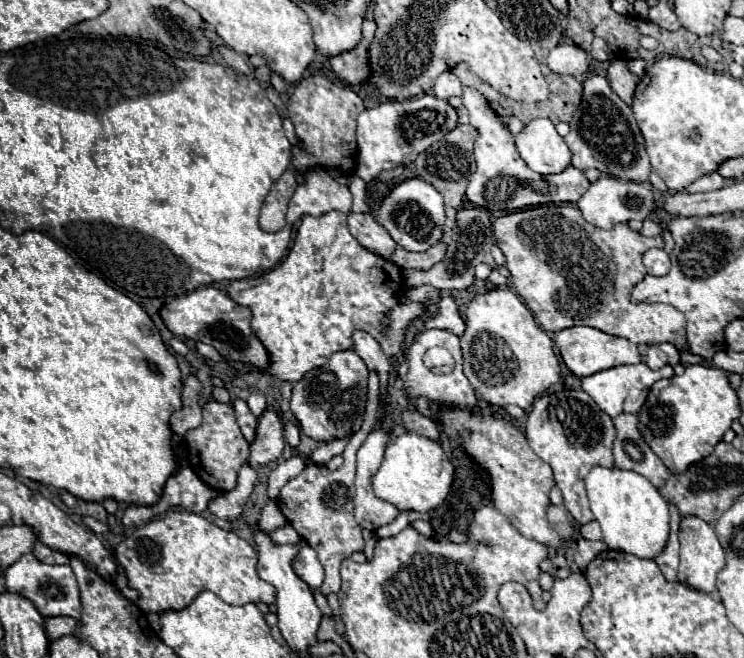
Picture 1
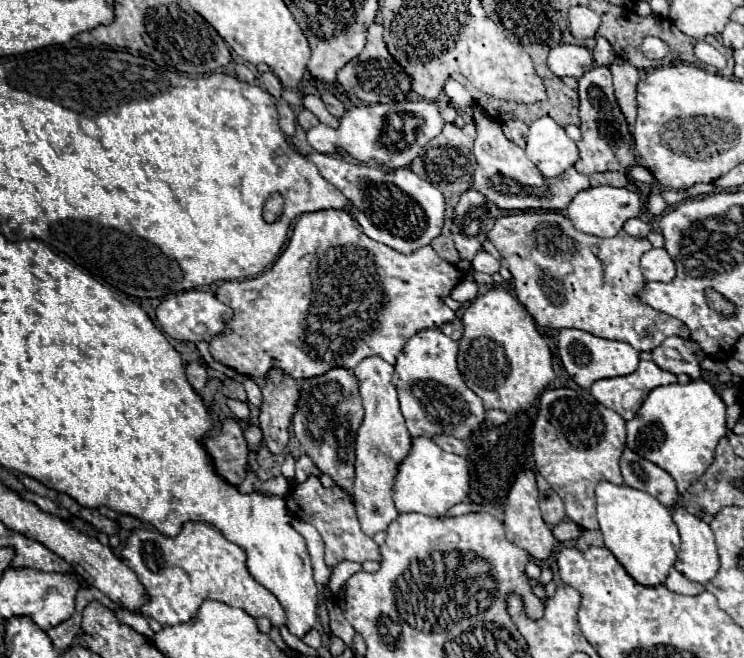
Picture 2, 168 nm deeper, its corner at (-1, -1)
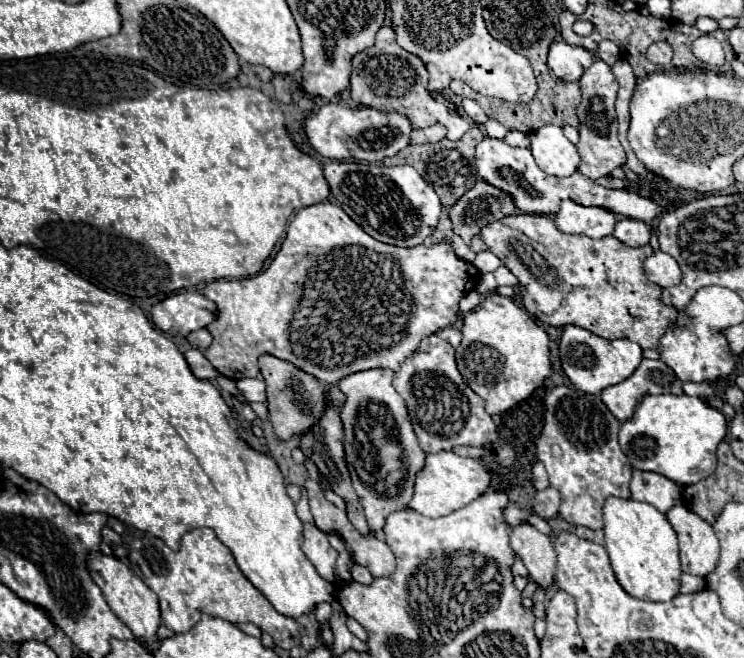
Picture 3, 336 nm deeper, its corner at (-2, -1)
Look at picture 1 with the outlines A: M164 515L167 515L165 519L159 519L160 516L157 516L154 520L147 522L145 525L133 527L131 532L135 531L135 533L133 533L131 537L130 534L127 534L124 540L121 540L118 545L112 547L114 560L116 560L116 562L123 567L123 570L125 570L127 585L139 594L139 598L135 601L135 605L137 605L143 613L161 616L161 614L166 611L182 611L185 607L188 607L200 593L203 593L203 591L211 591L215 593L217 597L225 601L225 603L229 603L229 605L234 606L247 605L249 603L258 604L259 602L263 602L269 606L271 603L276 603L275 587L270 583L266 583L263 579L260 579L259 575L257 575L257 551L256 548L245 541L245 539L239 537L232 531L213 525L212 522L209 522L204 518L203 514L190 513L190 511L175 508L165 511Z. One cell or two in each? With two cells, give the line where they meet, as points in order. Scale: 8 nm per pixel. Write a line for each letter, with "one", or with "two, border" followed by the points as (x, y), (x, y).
A: one

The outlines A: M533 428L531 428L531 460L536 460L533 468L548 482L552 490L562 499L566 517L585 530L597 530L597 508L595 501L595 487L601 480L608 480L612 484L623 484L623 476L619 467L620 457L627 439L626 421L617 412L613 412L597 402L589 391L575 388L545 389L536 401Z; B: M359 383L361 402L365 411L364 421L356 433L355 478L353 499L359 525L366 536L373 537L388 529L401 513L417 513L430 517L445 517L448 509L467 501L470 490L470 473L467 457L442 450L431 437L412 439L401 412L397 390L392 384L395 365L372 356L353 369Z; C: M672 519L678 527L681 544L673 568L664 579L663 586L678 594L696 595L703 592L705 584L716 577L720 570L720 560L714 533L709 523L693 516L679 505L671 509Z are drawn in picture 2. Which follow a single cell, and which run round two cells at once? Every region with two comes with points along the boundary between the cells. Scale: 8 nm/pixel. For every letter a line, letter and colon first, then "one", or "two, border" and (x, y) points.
A: one
B: two, border (413, 439), (407, 453), (397, 464), (392, 478), (391, 497), (400, 513)
C: two, border (673, 567), (690, 580), (704, 585)

